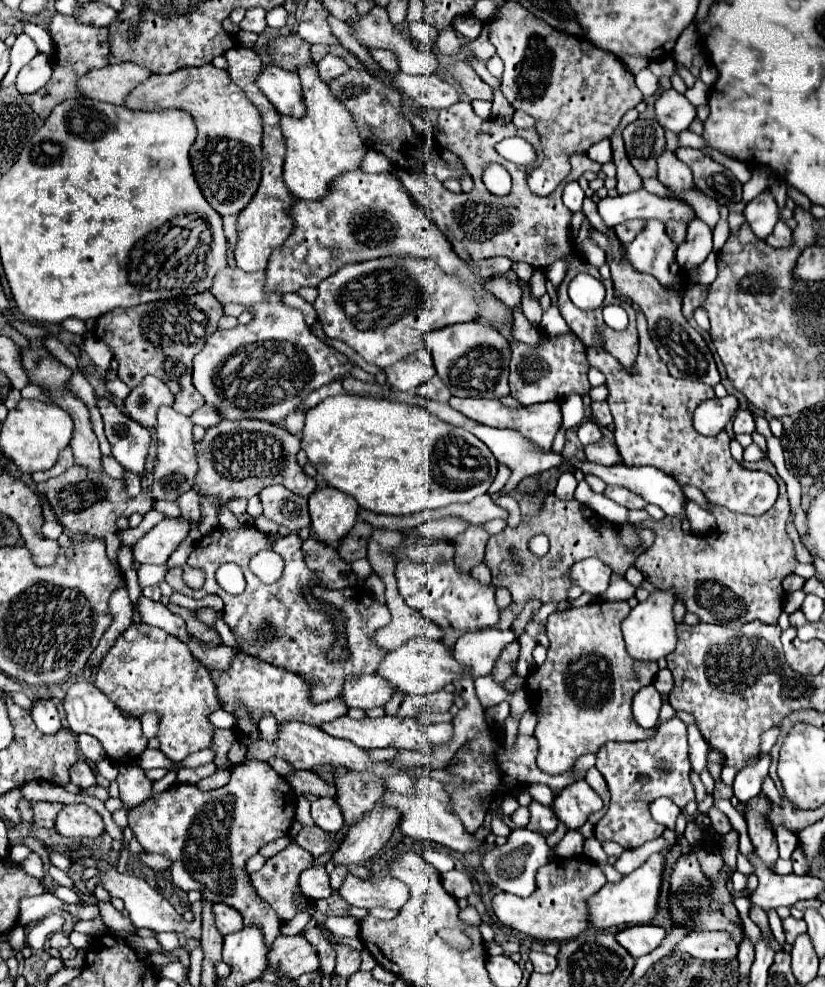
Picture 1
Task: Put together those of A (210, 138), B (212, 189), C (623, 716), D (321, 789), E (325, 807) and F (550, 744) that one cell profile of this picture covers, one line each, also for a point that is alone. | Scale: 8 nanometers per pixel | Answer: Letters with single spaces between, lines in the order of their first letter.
A B
C F
D
E

